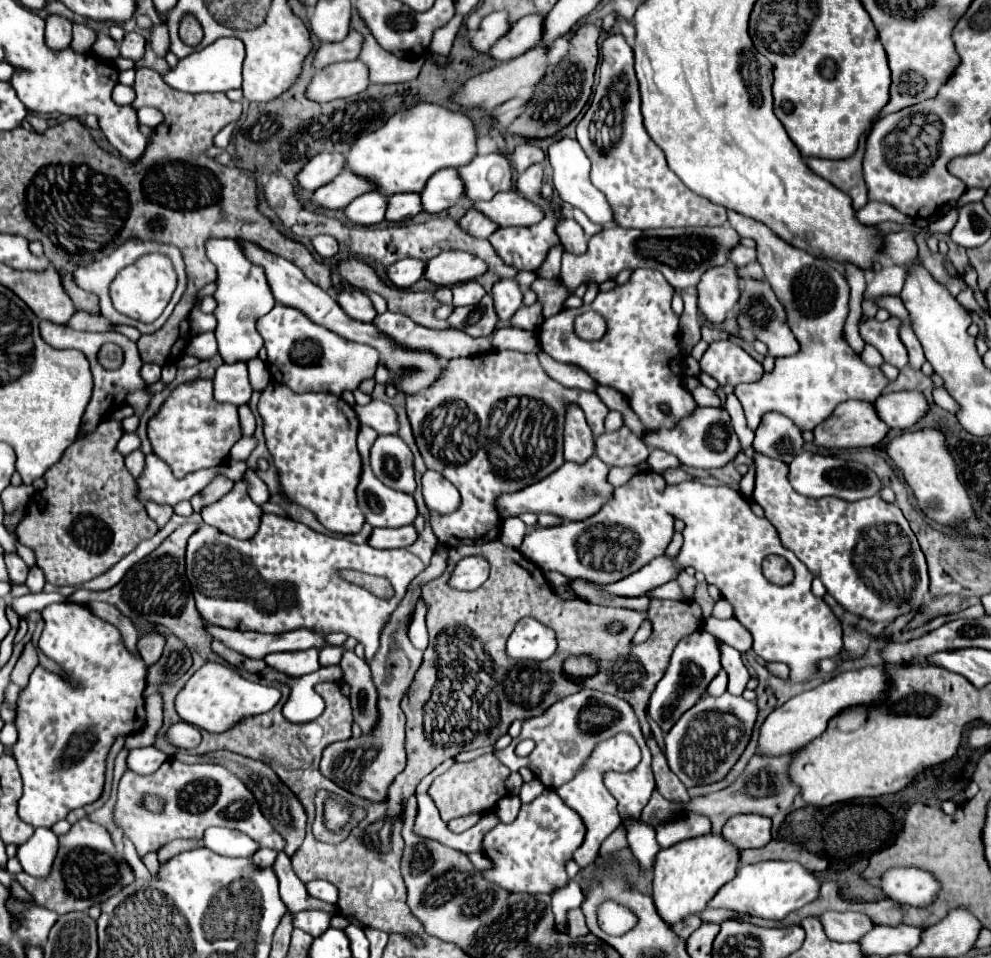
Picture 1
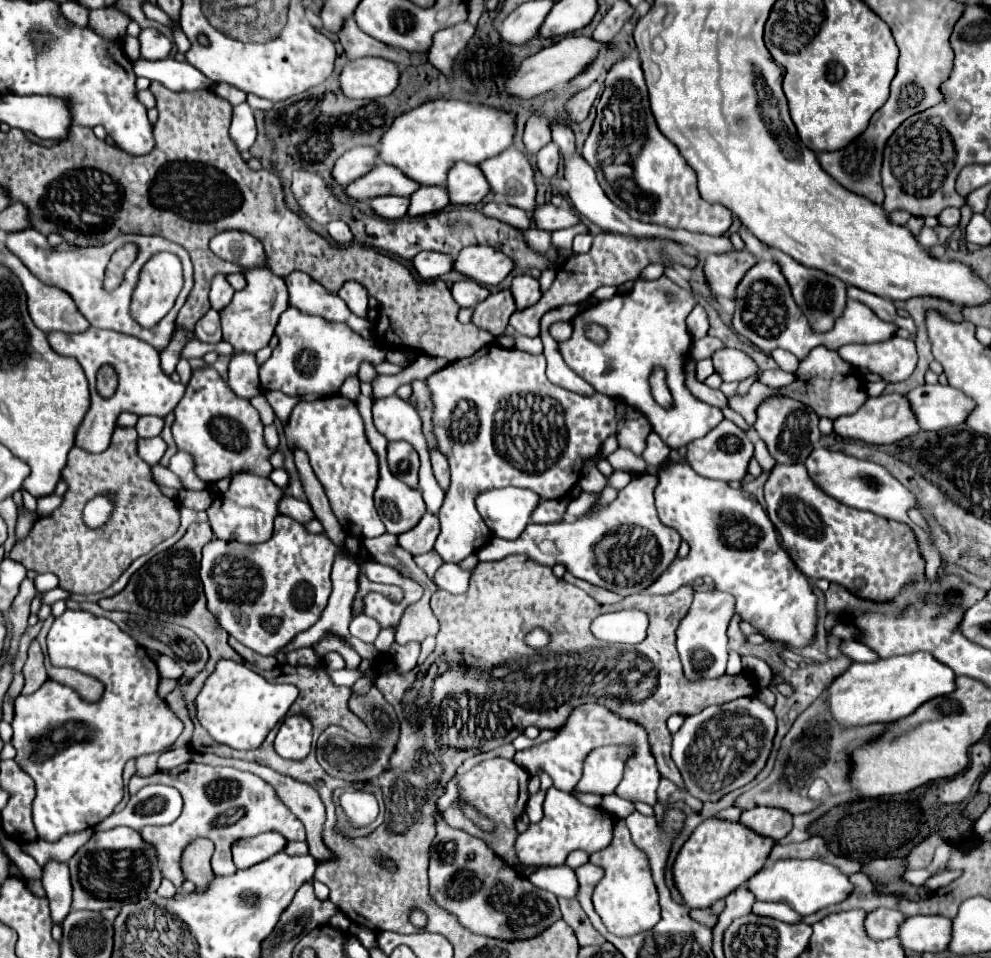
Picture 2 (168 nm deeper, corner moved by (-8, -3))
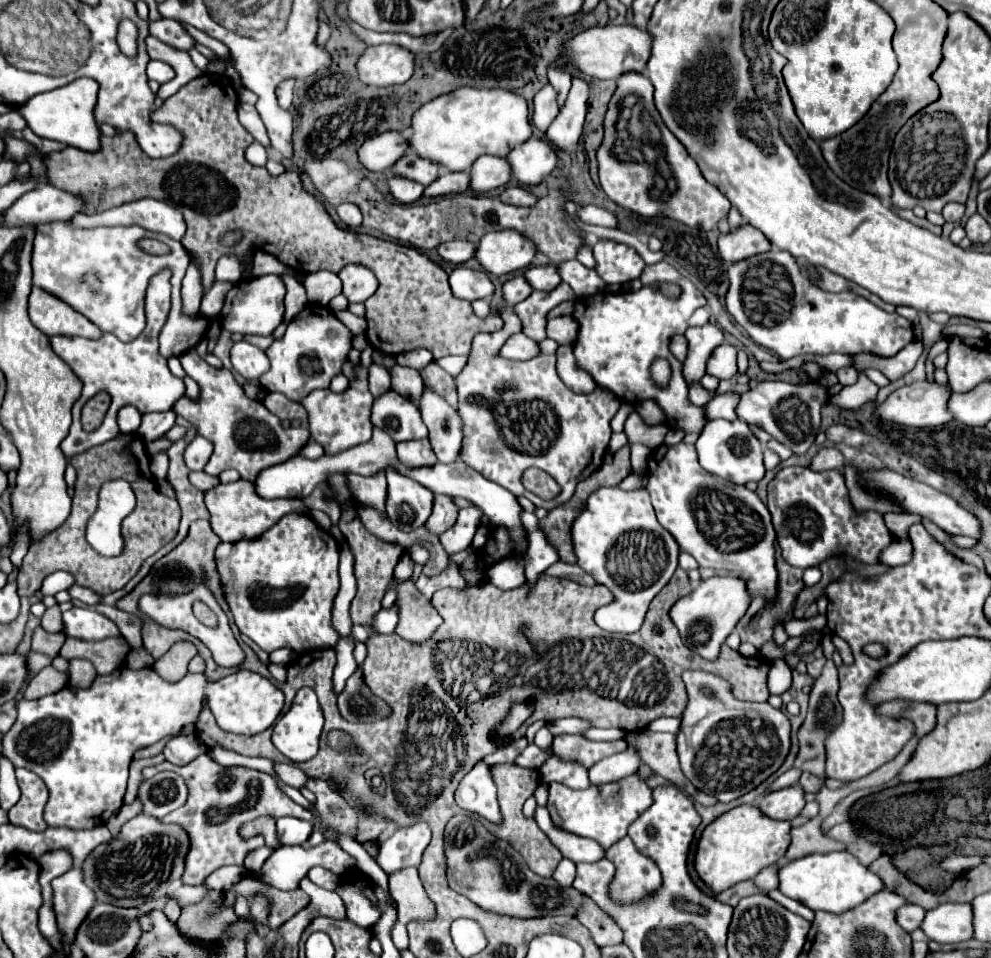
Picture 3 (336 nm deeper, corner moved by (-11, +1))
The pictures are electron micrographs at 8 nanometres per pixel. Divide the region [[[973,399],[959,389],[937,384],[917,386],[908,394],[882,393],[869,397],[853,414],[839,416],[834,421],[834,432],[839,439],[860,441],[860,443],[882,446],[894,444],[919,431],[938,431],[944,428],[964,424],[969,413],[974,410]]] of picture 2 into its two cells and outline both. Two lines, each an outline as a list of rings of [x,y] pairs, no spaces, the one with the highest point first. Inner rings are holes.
[[[923,384],[906,394],[922,431],[938,431],[964,424],[974,410],[973,399],[959,389],[937,384]]]
[[[882,393],[877,397],[869,397],[853,414],[839,416],[834,421],[834,432],[839,439],[860,441],[860,443],[882,446],[894,444],[907,436],[922,431],[910,402],[905,394]]]

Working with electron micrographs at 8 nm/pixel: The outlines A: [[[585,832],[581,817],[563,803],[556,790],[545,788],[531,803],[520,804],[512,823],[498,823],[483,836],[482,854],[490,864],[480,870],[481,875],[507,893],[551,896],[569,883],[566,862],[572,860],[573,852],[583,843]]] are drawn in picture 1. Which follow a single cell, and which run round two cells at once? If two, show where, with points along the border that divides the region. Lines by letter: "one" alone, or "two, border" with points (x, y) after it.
A: one

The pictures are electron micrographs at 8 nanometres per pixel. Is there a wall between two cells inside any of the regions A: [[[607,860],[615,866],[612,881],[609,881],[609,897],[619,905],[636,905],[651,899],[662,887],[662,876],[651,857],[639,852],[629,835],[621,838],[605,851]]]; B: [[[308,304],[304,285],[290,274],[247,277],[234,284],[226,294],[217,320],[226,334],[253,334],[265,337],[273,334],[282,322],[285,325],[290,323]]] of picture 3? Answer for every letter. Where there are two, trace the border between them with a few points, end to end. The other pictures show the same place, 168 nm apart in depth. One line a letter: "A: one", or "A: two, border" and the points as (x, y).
A: one
B: two, border (280, 276), (286, 288), (283, 321)

